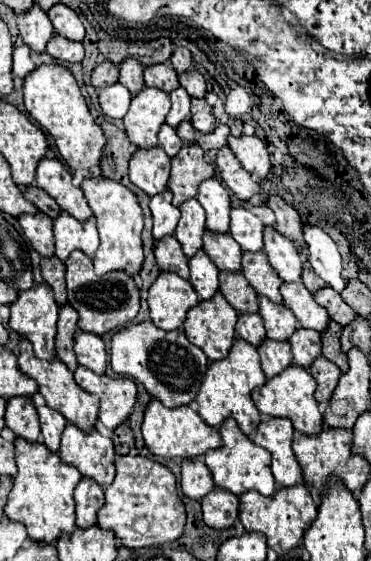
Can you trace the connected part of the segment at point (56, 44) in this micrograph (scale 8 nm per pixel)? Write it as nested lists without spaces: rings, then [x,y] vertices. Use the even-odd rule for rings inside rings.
[[[54,33],[54,37],[48,41],[46,51],[52,57],[68,63],[80,63],[84,57],[84,45],[80,41],[70,41],[66,37],[60,37],[58,33]]]

